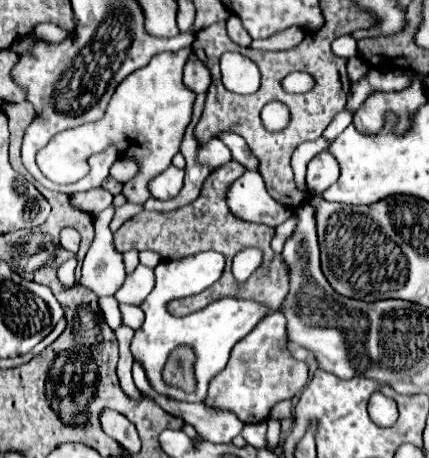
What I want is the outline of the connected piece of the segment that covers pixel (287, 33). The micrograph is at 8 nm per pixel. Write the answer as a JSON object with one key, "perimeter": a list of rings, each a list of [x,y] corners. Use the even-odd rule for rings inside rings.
{"perimeter":[[[288,27],[284,31],[278,31],[276,35],[270,35],[268,39],[258,39],[250,47],[264,51],[284,51],[296,47],[302,39],[304,39],[304,31],[300,27]]]}

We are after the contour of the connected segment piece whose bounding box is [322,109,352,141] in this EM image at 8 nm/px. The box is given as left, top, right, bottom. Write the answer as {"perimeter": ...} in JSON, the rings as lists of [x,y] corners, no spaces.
{"perimeter":[[[344,109],[344,111],[340,111],[340,113],[332,119],[332,123],[326,127],[326,131],[322,133],[322,137],[324,137],[326,141],[332,141],[332,139],[338,137],[350,123],[352,123],[352,115]]]}

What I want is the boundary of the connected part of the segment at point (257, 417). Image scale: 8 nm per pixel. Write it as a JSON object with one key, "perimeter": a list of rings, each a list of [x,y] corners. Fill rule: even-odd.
{"perimeter":[[[278,311],[264,317],[234,349],[224,371],[212,381],[206,397],[206,405],[228,409],[238,415],[240,421],[266,421],[272,407],[278,401],[292,399],[308,383],[308,365],[296,361],[286,351],[286,319]]]}

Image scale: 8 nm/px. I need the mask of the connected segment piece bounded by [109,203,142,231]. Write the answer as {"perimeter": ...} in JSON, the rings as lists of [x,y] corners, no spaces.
{"perimeter":[[[124,203],[124,205],[120,205],[118,209],[114,209],[114,217],[112,217],[112,221],[110,221],[110,229],[112,231],[116,231],[124,221],[128,221],[128,219],[132,219],[136,213],[140,213],[142,211],[142,205],[132,205],[132,203]]]}

